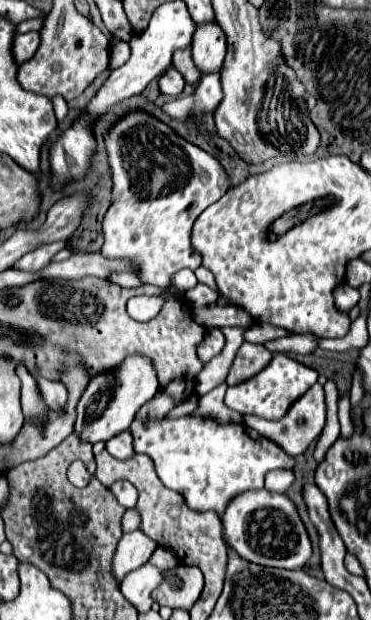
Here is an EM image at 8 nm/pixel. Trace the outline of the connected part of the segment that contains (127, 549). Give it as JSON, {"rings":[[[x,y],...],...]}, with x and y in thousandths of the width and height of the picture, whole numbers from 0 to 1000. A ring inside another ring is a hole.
{"rings":[[[377,855],[334,861],[313,881],[313,894],[302,900],[302,929],[313,932],[313,942],[334,935],[334,929],[367,916],[377,916],[410,890],[420,887],[420,874],[410,874],[394,861],[377,861]]]}

